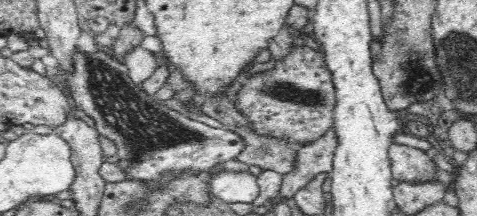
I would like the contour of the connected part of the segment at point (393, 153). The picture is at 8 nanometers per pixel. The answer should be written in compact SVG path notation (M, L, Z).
M392 143L388 150L392 176L395 180L429 180L435 176L431 153L411 146Z

